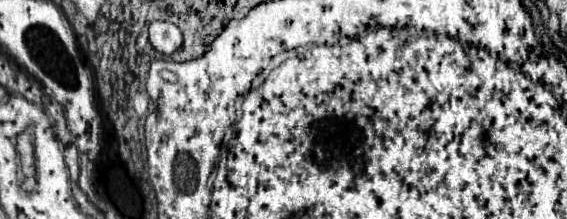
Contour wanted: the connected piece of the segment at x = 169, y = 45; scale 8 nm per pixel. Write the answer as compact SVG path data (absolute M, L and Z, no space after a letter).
M152 22L148 32L152 46L166 56L182 46L182 32L170 22Z

